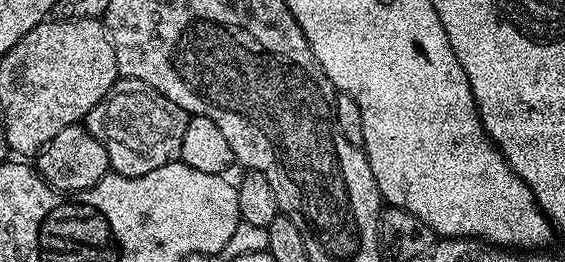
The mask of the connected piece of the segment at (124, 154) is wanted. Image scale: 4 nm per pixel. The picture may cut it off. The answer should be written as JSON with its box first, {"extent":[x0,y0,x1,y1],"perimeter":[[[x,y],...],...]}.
{"extent":[86,78,189,177],"perimeter":[[[117,78],[106,97],[90,109],[86,120],[88,132],[106,149],[108,166],[117,175],[142,177],[167,163],[179,160],[182,133],[186,133],[189,114],[170,97],[137,79]]]}

